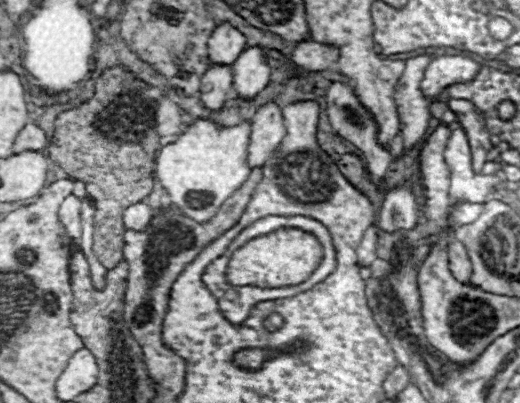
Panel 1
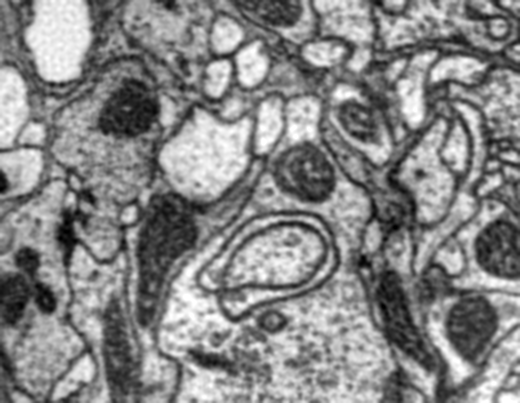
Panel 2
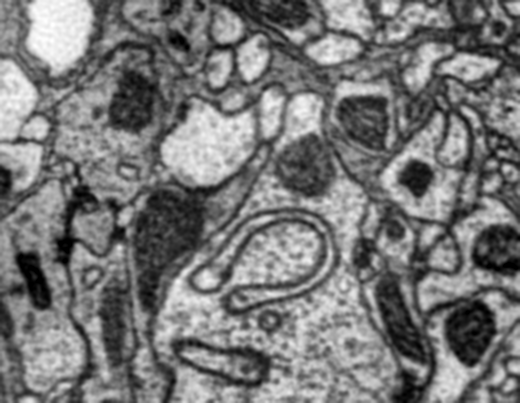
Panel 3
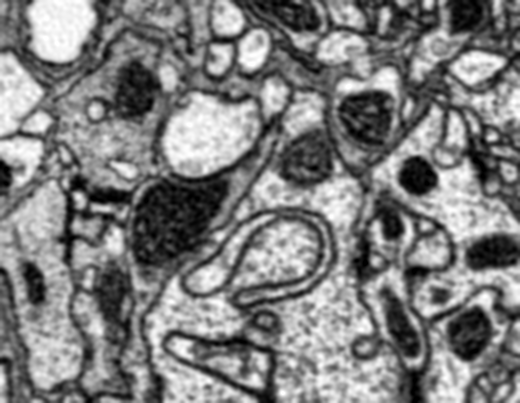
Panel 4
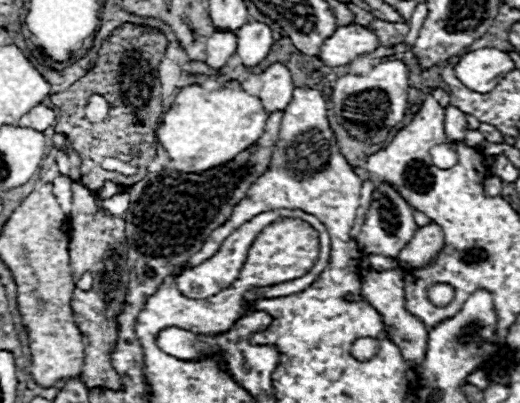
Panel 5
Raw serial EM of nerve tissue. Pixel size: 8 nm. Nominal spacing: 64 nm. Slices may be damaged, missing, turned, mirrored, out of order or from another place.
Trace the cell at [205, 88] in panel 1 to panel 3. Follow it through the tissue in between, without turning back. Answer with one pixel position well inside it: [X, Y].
[220, 70]

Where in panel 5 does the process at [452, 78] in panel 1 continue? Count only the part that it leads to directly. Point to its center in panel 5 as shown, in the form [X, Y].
[480, 70]

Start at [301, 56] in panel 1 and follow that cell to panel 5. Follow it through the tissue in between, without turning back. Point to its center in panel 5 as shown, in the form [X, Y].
[349, 41]

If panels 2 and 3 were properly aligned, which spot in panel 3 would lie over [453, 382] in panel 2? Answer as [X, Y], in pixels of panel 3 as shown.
[453, 382]

